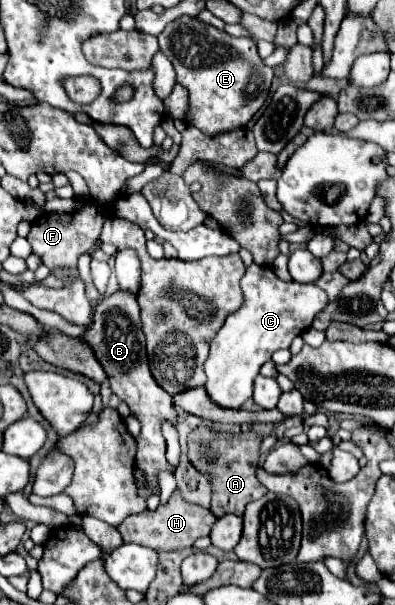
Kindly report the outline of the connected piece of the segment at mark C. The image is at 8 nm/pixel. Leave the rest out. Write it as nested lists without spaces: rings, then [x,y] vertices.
[[[252,264],[242,278],[244,306],[230,314],[210,342],[210,356],[204,364],[208,376],[204,388],[208,398],[220,408],[238,410],[252,398],[252,384],[264,362],[272,358],[276,350],[290,348],[290,342],[310,328],[314,316],[328,304],[328,296],[316,284],[298,284],[280,280],[272,268]]]

